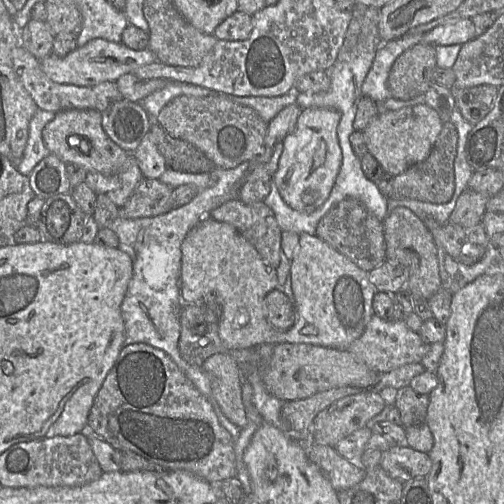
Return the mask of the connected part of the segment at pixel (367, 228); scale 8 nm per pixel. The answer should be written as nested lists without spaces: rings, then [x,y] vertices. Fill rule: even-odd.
[[[346,198],[335,204],[319,221],[316,235],[366,272],[375,269],[386,260],[383,220],[379,220],[362,202],[355,198]]]

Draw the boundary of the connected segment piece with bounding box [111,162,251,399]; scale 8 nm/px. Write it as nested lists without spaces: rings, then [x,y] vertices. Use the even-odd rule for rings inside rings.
[[[243,162],[235,168],[215,168],[210,173],[177,171],[167,167],[158,178],[161,182],[173,189],[184,184],[194,184],[201,191],[188,203],[167,213],[136,219],[119,215],[111,224],[111,229],[119,238],[118,248],[127,253],[133,261],[133,275],[121,304],[125,325],[124,346],[146,343],[163,350],[207,399],[212,399],[209,376],[201,367],[192,366],[185,361],[179,351],[180,313],[185,305],[180,294],[181,244],[187,233],[201,219],[210,216],[213,209],[238,197],[250,166],[250,162]]]

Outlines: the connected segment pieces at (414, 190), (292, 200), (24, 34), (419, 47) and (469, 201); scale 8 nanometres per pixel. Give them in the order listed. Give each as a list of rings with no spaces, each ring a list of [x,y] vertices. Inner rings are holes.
[[[444,122],[429,156],[394,177],[392,199],[415,199],[433,204],[451,200],[455,191],[454,162],[457,155],[458,131],[451,122]]]
[[[305,108],[300,111],[295,129],[283,140],[284,149],[273,175],[282,199],[292,209],[312,213],[328,199],[342,164],[337,136],[341,113],[331,108]]]
[[[30,19],[21,30],[21,45],[39,60],[52,54],[54,39],[45,21]]]
[[[420,42],[415,44],[395,60],[390,70],[390,97],[410,100],[423,95],[434,82],[436,67],[435,46]]]
[[[466,189],[459,196],[456,206],[450,215],[449,223],[471,227],[482,223],[486,203],[490,197]]]

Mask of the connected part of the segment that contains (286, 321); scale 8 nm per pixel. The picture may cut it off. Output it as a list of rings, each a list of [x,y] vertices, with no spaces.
[[[282,288],[271,290],[264,299],[265,315],[271,326],[286,331],[297,321],[294,303],[286,296]]]

